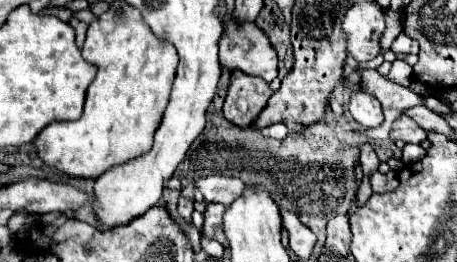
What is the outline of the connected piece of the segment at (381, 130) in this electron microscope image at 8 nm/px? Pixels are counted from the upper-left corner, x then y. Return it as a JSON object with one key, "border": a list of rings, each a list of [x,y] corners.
{"border":[[[363,70],[361,76],[363,76],[361,88],[381,102],[383,114],[385,114],[385,122],[381,126],[369,130],[367,136],[375,138],[375,140],[387,140],[391,134],[391,128],[393,128],[393,122],[403,114],[403,110],[423,104],[423,98],[419,94],[411,92],[409,88],[383,78],[377,70]]]}

